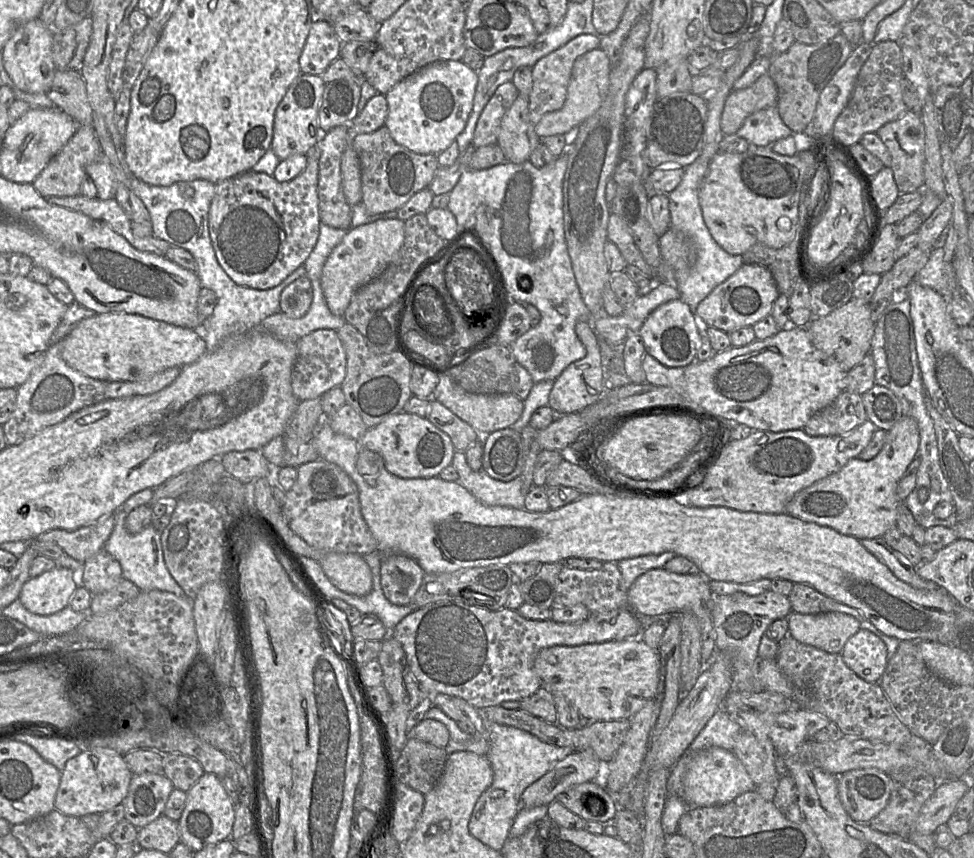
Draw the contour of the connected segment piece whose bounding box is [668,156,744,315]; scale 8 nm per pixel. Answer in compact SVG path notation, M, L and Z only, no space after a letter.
M700 156L684 168L684 174L679 185L668 194L670 210L670 228L683 232L697 251L697 261L691 269L675 272L675 287L680 293L680 299L686 303L693 315L698 304L719 284L723 283L744 265L742 255L731 255L723 250L711 236L702 215L699 203L699 188L708 170L708 161Z

